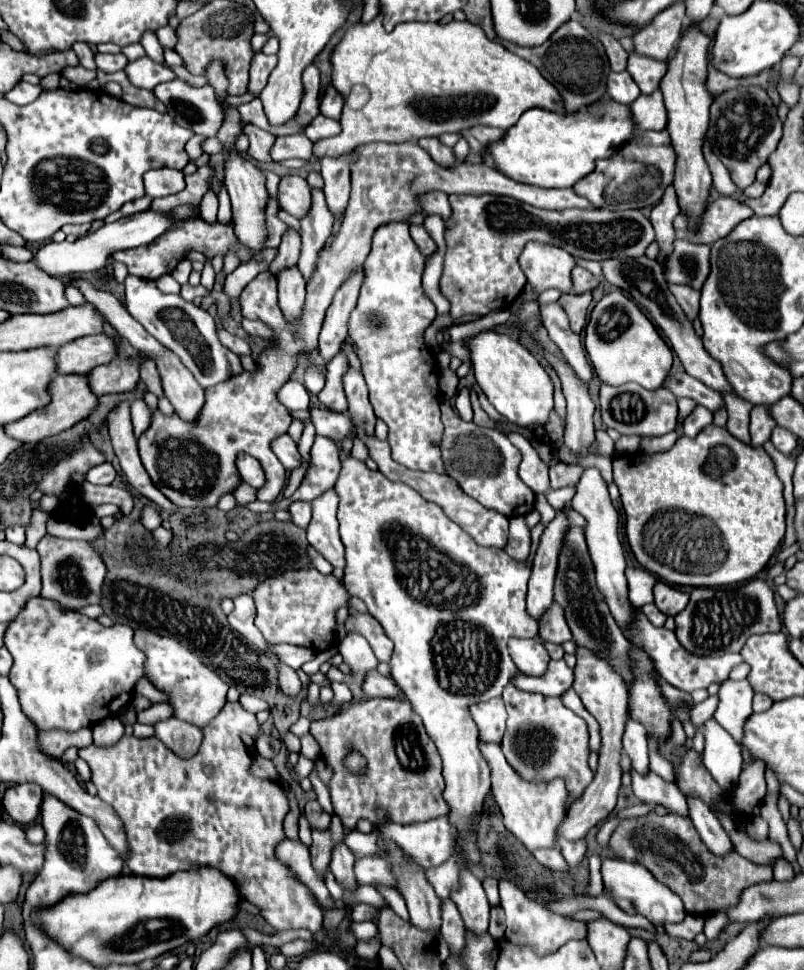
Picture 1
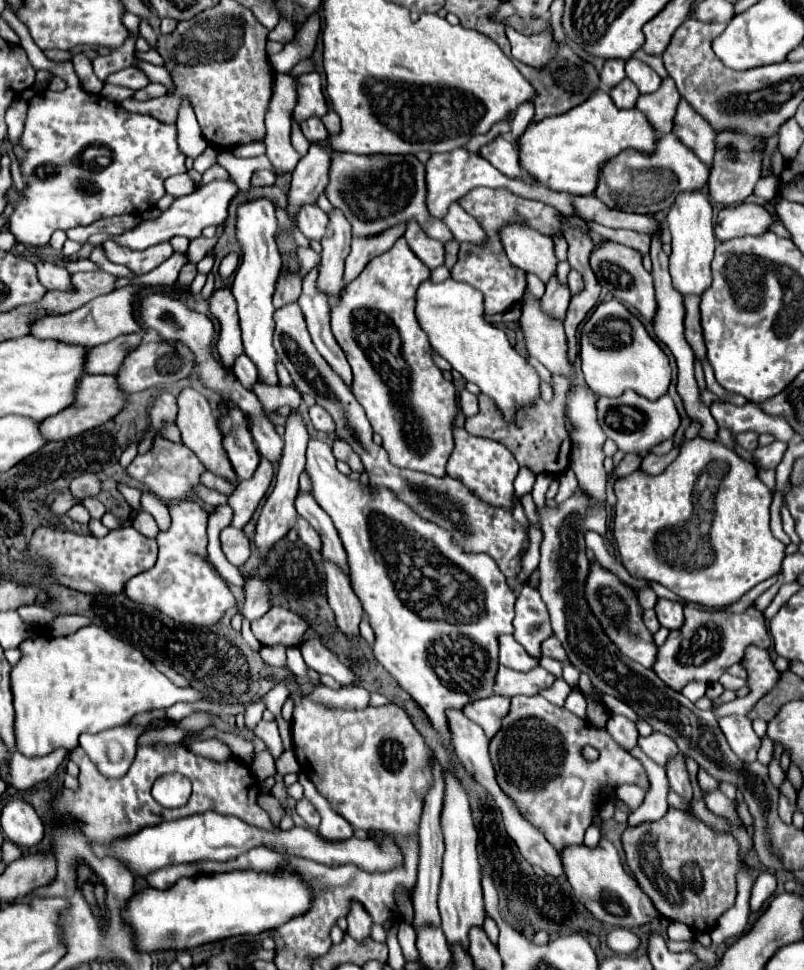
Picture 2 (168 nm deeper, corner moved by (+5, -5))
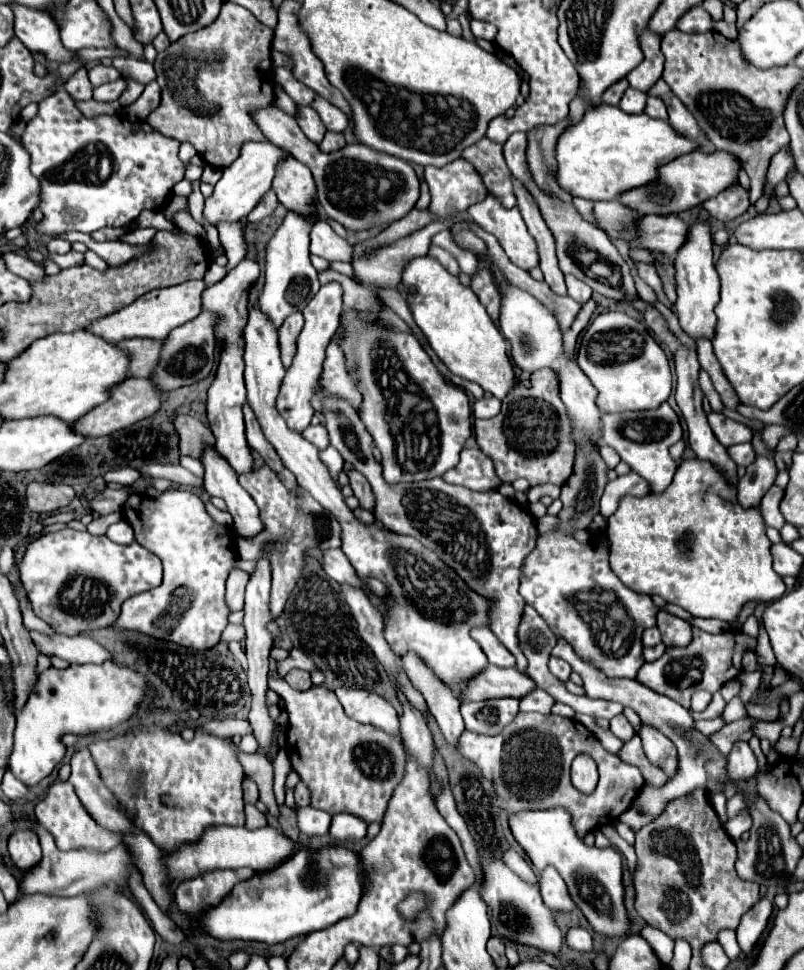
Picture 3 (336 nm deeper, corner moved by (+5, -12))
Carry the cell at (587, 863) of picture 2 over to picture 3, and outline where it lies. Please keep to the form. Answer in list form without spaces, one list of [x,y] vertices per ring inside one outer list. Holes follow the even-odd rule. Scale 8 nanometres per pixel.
[[[562,808],[554,810],[532,810],[524,814],[510,816],[510,828],[518,844],[526,850],[530,860],[538,870],[548,864],[558,870],[564,878],[568,892],[576,906],[582,910],[590,926],[604,936],[624,936],[628,934],[632,922],[624,906],[624,882],[622,882],[622,854],[612,846],[608,848],[588,848],[582,838],[576,836],[570,814]]]

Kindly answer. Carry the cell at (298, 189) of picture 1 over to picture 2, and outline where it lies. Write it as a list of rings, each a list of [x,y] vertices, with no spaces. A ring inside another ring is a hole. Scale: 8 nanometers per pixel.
[[[304,205],[298,211],[298,229],[314,241],[322,241],[326,235],[330,235],[328,231],[328,215],[318,207],[318,205]]]

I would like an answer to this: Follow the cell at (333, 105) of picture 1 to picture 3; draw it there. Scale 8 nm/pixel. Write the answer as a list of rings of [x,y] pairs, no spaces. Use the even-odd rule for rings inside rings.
[[[326,132],[324,140],[320,142],[320,150],[330,152],[330,150],[338,150],[338,148],[342,148],[344,144],[346,144],[344,134],[340,134],[340,132]]]

